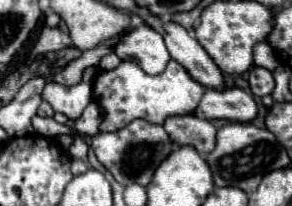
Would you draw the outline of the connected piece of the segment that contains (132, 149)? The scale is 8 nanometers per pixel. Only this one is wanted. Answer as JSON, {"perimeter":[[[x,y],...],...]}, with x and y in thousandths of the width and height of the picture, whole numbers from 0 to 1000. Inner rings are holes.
{"perimeter":[[[462,578],[435,617],[394,636],[394,646],[332,646],[312,675],[318,733],[339,772],[339,791],[394,859],[414,898],[503,898],[538,820],[538,801],[592,733],[592,694],[579,684],[565,626],[551,607],[510,597],[497,578]]]}

